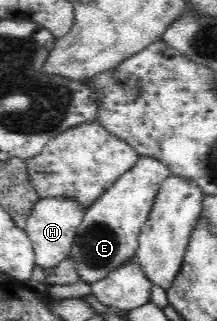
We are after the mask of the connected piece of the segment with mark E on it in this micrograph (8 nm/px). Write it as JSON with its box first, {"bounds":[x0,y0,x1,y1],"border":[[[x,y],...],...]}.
{"bounds":[70,156,171,285],"border":[[[140,156],[136,166],[125,172],[87,208],[84,222],[78,229],[70,252],[81,279],[93,285],[117,266],[136,256],[141,230],[153,210],[160,187],[169,176],[171,170],[161,160],[151,156]]]}

